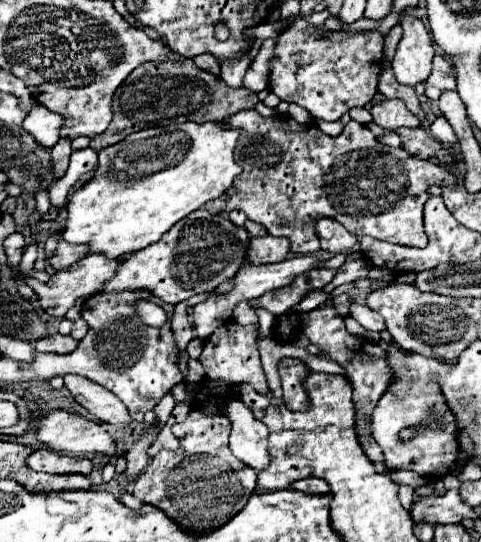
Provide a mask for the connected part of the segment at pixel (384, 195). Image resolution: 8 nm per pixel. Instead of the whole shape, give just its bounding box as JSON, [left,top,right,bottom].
[204,110,456,254]

